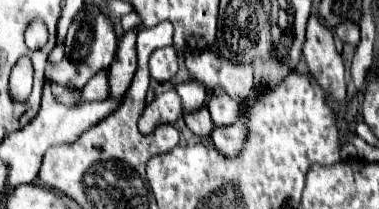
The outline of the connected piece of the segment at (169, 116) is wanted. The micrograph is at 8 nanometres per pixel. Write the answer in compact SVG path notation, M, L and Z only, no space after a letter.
M174 89L160 93L144 111L144 115L138 121L138 129L140 133L148 135L152 133L152 129L156 129L156 125L162 123L176 123L176 119L182 115L180 109L180 97Z

